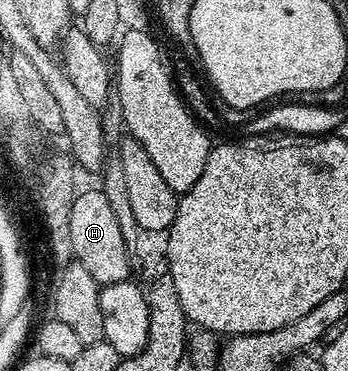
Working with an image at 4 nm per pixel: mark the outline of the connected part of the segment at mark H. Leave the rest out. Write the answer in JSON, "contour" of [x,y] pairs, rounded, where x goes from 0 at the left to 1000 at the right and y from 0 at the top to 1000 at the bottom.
{"contour":[[[290,507],[244,512],[221,531],[216,550],[204,550],[204,668],[216,704],[250,722],[261,755],[273,755],[282,771],[374,757],[376,682],[356,663],[339,596]]]}

